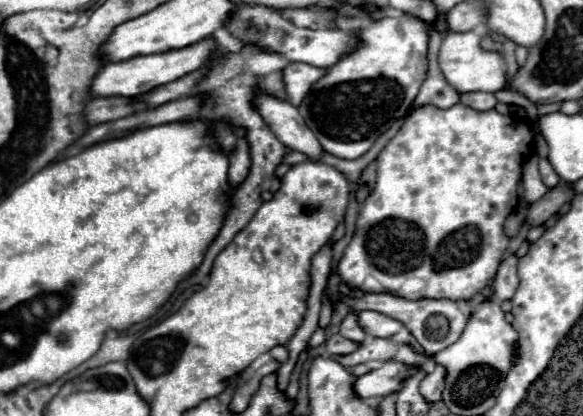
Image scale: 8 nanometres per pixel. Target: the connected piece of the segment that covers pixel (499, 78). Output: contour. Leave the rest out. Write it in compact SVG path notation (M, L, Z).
M474 31L448 33L444 37L444 41L442 41L442 45L440 45L440 53L438 53L440 71L442 71L444 79L458 93L466 93L466 91L490 91L490 93L496 93L500 89L504 89L504 83L506 83L504 61L500 57L500 53L482 51L480 39L482 39L482 35L478 35Z

